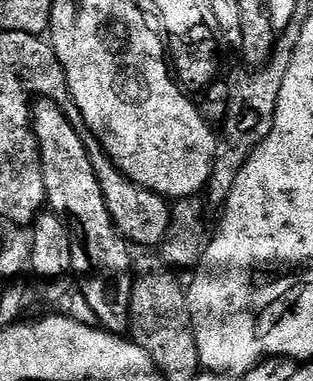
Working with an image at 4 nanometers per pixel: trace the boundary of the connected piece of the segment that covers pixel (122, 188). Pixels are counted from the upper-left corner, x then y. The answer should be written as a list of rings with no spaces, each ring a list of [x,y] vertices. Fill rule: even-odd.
[[[86,123],[80,125],[78,139],[82,139],[82,147],[86,147],[86,155],[90,155],[90,167],[94,167],[98,187],[102,187],[106,207],[110,211],[117,231],[124,236],[124,240],[133,246],[151,245],[151,247],[156,247],[160,244],[160,241],[166,235],[167,227],[170,225],[173,206],[170,204],[169,198],[159,197],[154,191],[131,181],[114,164],[110,155],[106,155],[106,151],[98,143],[94,131],[90,131],[90,127],[86,127]]]

